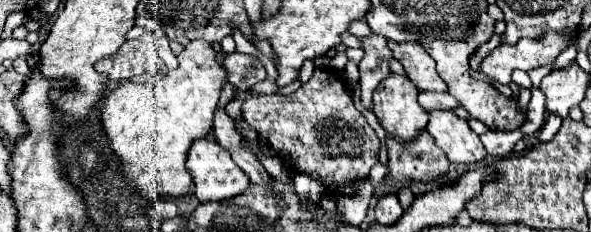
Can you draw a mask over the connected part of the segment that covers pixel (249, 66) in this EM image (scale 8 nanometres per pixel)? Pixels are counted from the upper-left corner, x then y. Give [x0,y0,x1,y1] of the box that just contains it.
[224,52,266,92]

